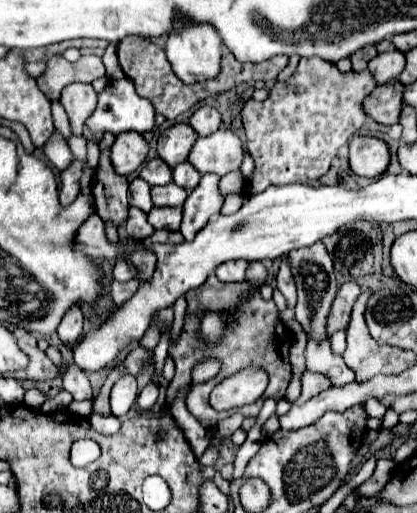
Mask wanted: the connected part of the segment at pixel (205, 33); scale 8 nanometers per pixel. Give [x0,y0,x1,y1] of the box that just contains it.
[167,23,223,83]

